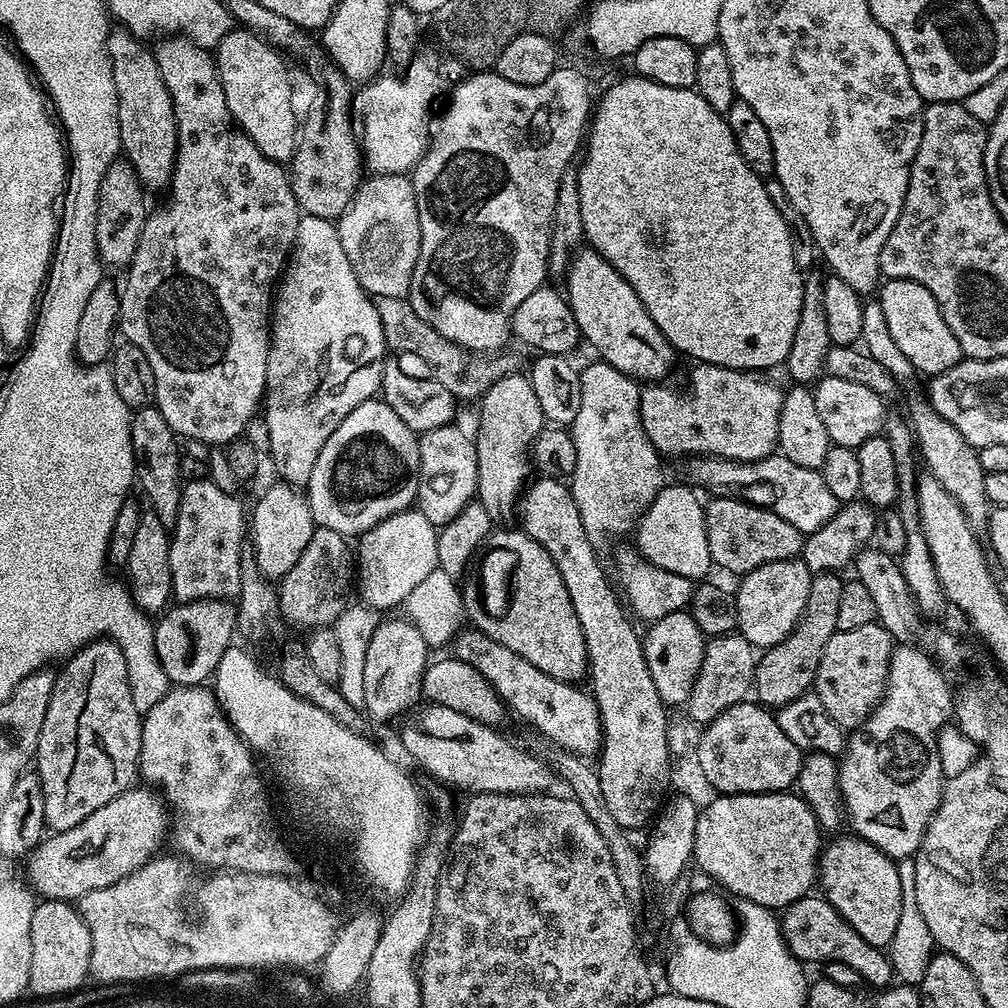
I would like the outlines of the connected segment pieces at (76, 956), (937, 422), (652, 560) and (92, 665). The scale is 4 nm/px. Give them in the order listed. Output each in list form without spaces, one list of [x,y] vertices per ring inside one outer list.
[[[41,899],[30,922],[30,976],[31,995],[60,998],[83,989],[84,979],[90,973],[90,930],[80,917],[79,907],[66,900]]]
[[[920,398],[913,406],[910,423],[923,465],[925,462],[928,466],[927,473],[938,478],[938,482],[942,482],[954,502],[962,506],[962,514],[966,514],[966,522],[970,522],[973,532],[987,533],[990,505],[986,498],[985,473],[982,462],[978,462],[977,449],[973,448],[970,442],[966,442],[966,438],[962,438],[962,434],[958,434],[958,430],[954,430],[954,426],[946,422],[946,418],[939,416],[927,399]]]
[[[676,484],[673,488],[664,486],[661,489],[635,525],[635,551],[648,563],[696,582],[707,577],[704,575],[713,571],[714,565],[710,542],[706,542],[705,505],[702,500],[700,504],[699,498],[695,496],[697,493],[691,487],[688,488]]]
[[[107,638],[93,640],[67,657],[62,667],[64,669],[56,672],[54,694],[50,694],[50,706],[46,706],[46,719],[42,722],[34,761],[46,802],[44,822],[52,832],[65,832],[78,826],[78,822],[90,818],[98,806],[106,806],[106,802],[133,787],[140,766],[144,725],[128,685],[126,658],[122,658],[122,650],[115,642]]]

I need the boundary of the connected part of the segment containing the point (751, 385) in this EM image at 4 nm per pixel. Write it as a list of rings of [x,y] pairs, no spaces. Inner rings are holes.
[[[697,363],[693,368],[696,369],[689,374],[685,388],[671,388],[668,382],[652,382],[640,389],[642,429],[661,457],[720,456],[724,460],[761,460],[773,455],[778,448],[778,422],[784,401],[782,388],[763,380],[760,377],[763,375],[752,370],[702,363]]]

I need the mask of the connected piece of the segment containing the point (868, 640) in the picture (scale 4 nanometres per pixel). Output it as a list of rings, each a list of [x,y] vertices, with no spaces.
[[[879,622],[857,626],[854,630],[838,630],[826,642],[818,662],[814,690],[826,706],[832,723],[845,730],[859,728],[865,718],[879,706],[888,685],[888,671],[892,661],[894,641]]]

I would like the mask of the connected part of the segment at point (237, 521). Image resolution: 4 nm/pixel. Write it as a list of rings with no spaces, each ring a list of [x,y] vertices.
[[[208,478],[187,481],[183,485],[176,527],[171,529],[169,542],[172,596],[177,601],[224,600],[239,595],[239,558],[240,552],[246,545],[246,508],[244,512],[240,499],[239,495],[218,490]]]

